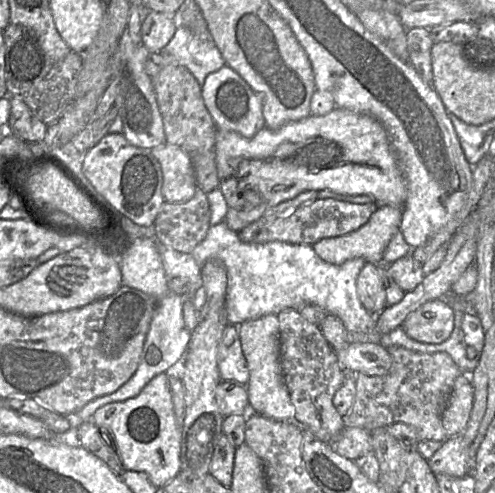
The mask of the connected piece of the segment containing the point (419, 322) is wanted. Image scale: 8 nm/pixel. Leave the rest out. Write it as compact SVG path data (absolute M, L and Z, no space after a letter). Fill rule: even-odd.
M448 298L430 300L409 313L402 324L412 339L429 344L446 341L454 329L454 310Z

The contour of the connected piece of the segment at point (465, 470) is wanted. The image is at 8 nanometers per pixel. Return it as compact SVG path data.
M462 435L449 437L442 446L427 460L434 473L446 474L453 477L464 477L472 474L474 460L471 451Z

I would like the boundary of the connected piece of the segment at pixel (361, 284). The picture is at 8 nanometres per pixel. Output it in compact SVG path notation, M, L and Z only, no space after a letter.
M366 262L357 278L357 294L371 314L379 314L386 306L384 266Z

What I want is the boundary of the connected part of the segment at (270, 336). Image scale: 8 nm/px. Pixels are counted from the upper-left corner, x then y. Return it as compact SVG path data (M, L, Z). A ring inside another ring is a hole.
M268 314L241 323L239 339L249 370L247 392L250 410L248 413L260 414L276 421L294 421L295 409L284 382L280 363L278 316Z

